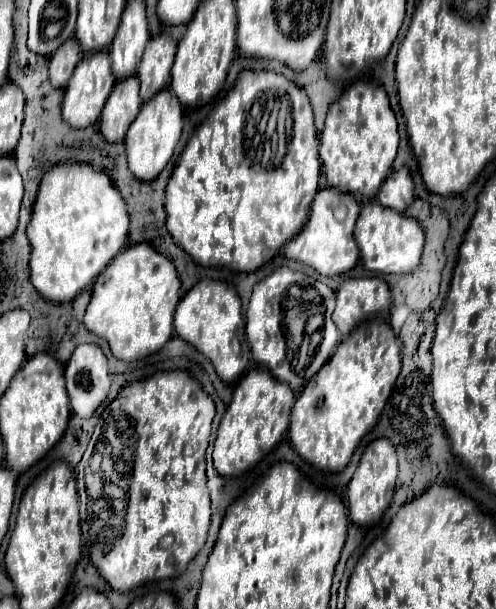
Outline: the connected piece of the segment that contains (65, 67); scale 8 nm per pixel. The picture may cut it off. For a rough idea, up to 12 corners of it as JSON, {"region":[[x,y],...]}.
{"region":[[69,38],[49,58],[55,88],[65,88],[83,50]]}

